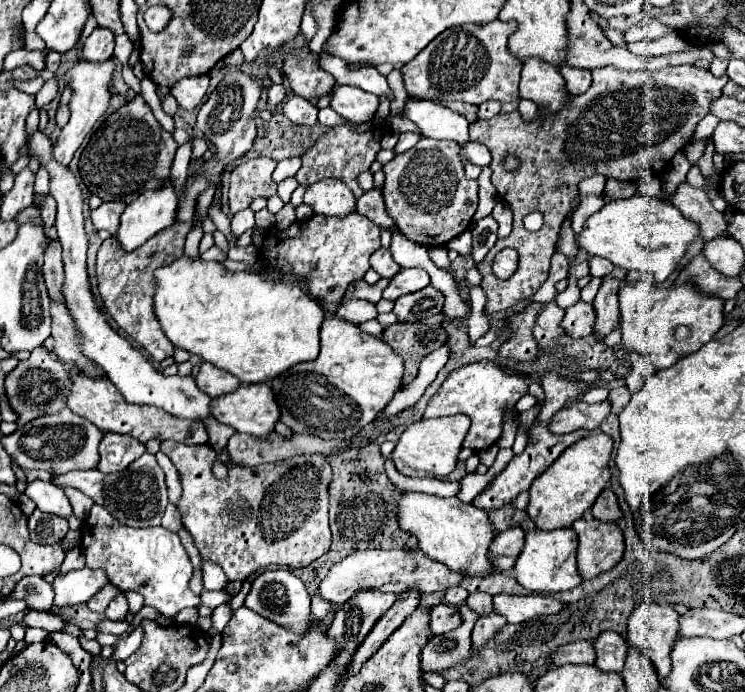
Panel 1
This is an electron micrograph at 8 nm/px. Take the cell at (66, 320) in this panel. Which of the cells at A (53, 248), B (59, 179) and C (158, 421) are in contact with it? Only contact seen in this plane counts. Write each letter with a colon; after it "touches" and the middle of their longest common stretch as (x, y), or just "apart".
A: touches (58, 301)
B: touches (81, 341)
C: touches (88, 375)

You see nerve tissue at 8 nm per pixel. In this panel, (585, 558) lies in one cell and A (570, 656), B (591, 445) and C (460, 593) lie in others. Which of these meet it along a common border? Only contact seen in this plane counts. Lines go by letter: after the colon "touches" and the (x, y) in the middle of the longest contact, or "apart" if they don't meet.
A: apart
B: touches (602, 521)
C: apart

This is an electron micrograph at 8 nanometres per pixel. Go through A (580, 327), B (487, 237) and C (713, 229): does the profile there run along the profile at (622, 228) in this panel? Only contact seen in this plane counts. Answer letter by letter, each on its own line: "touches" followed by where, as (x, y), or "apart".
A: apart
B: apart
C: touches (687, 217)

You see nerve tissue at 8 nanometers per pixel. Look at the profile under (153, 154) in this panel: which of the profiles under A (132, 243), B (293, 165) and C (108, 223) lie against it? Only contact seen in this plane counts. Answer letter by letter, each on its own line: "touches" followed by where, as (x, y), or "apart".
A: touches (144, 191)
B: apart
C: touches (116, 200)

